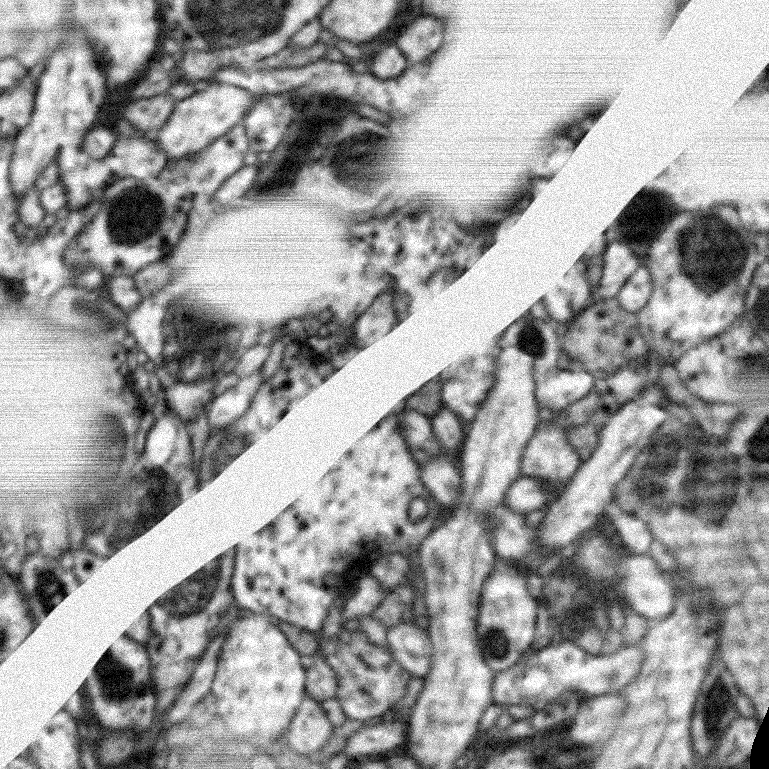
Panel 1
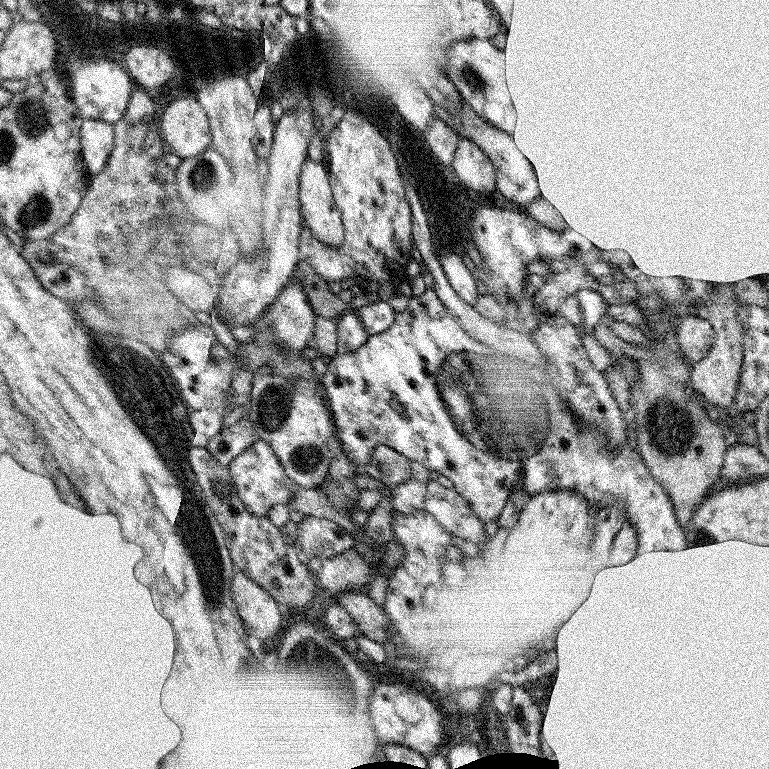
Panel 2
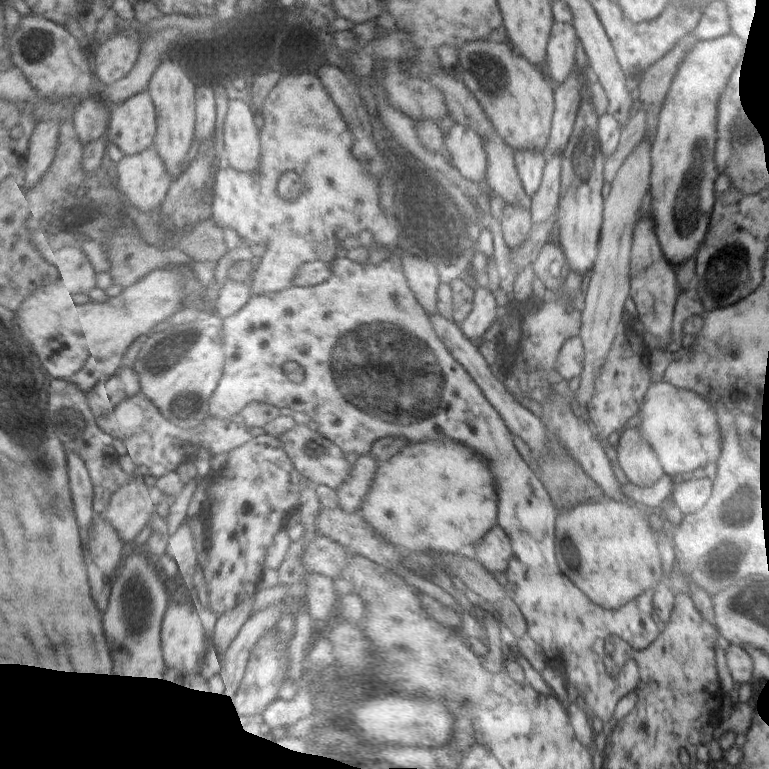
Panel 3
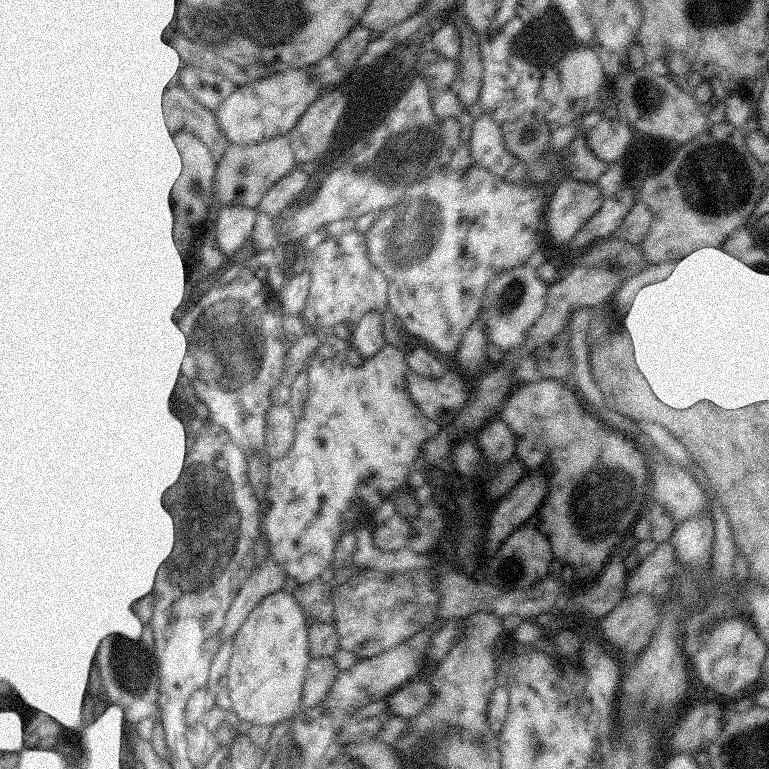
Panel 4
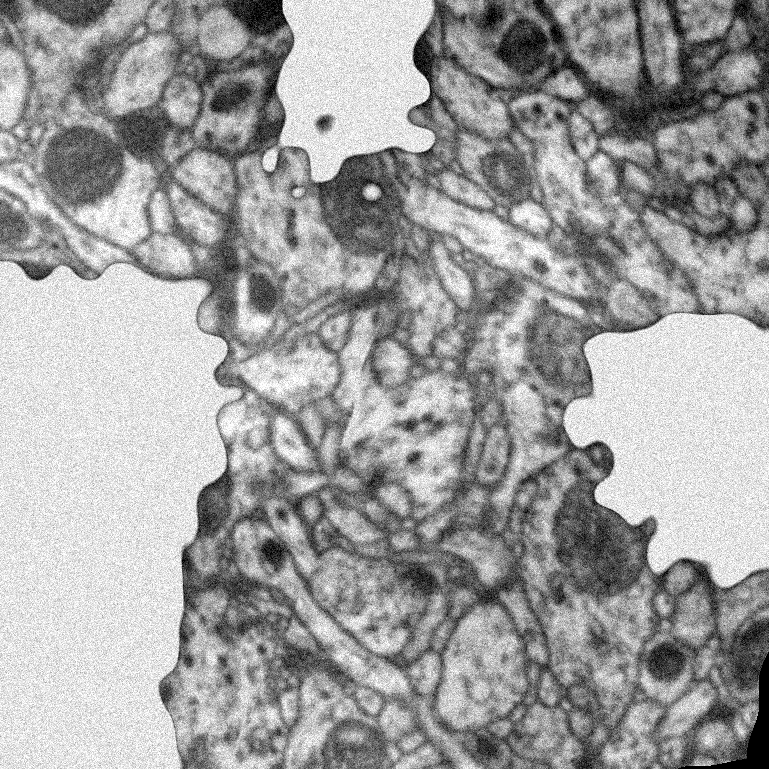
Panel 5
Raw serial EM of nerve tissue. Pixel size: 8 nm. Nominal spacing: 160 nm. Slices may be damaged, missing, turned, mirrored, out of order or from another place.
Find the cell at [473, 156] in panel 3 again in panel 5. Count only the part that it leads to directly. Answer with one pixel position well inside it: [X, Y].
[530, 217]

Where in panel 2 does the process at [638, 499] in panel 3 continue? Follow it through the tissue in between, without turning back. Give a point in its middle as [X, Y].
[740, 462]

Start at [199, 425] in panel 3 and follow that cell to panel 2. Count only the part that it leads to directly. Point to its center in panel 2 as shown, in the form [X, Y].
[257, 479]

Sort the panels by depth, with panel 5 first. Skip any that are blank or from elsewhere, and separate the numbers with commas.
5, 4, 1, 2, 3

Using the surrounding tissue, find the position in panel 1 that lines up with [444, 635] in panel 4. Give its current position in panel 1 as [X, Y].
[418, 710]

